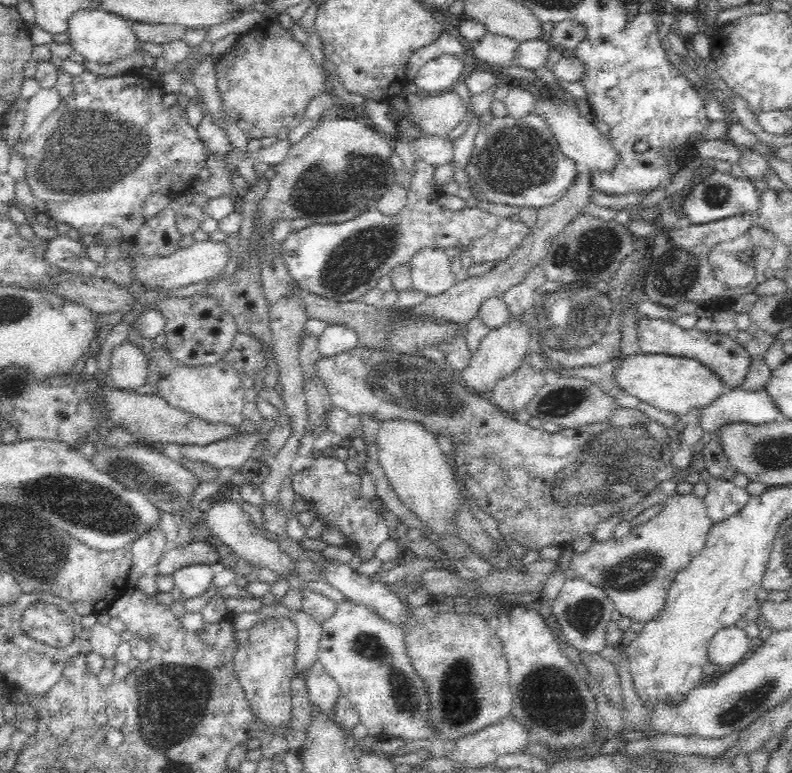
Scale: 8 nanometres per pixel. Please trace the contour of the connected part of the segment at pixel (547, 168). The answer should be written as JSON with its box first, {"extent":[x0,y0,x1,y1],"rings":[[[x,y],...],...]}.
{"extent":[466,117,580,207],"rings":[[[493,117],[487,124],[482,125],[476,133],[473,152],[466,175],[479,189],[482,198],[490,203],[507,204],[510,206],[522,207],[547,207],[559,201],[568,192],[568,188],[574,184],[580,169],[570,158],[567,158],[561,151],[558,142],[546,140],[542,134],[542,128],[538,124],[538,131],[518,121]]]}

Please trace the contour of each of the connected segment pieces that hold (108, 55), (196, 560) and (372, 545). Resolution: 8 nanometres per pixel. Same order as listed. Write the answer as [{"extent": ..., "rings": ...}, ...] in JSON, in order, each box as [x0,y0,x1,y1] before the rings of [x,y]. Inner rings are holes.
[{"extent":[66,7,139,64],"rings":[[[104,7],[84,8],[76,10],[69,17],[68,28],[66,28],[66,36],[68,42],[74,49],[75,53],[80,54],[85,62],[93,62],[96,64],[110,64],[114,61],[128,58],[134,54],[138,48],[139,41],[136,35],[132,33],[132,22],[126,21],[122,16],[115,13],[107,12]]]},{"extent":[156,542,219,576],"rings":[[[190,542],[190,544],[178,546],[172,544],[158,562],[156,573],[161,576],[171,575],[178,568],[192,564],[214,565],[219,560],[217,551],[208,542]]]},{"extent":[291,454,390,563],"rings":[[[322,454],[311,466],[292,476],[291,482],[294,492],[316,506],[319,513],[347,537],[348,545],[365,563],[374,558],[380,545],[389,540],[390,530],[372,499],[362,497],[361,481],[356,477],[358,475],[348,472],[342,460]]]}]

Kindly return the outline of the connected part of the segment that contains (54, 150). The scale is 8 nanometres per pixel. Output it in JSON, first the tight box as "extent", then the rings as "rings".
{"extent":[11,71,209,240],"rings":[[[89,71],[74,76],[73,82],[73,93],[70,96],[64,96],[64,99],[60,100],[59,107],[42,121],[39,130],[30,136],[26,142],[19,142],[18,138],[14,142],[11,152],[20,154],[24,161],[26,161],[25,182],[28,184],[32,195],[44,202],[45,212],[49,217],[74,227],[80,233],[80,236],[98,234],[104,226],[111,225],[120,229],[122,238],[131,240],[138,232],[140,225],[146,222],[146,217],[143,214],[144,202],[146,202],[149,196],[160,193],[179,202],[191,182],[198,177],[199,172],[207,168],[209,153],[199,139],[199,132],[187,123],[184,109],[178,103],[164,108],[163,97],[165,92],[159,84],[155,82],[147,83],[139,76],[121,75],[102,78],[102,76],[96,76],[96,74],[92,74]]]}

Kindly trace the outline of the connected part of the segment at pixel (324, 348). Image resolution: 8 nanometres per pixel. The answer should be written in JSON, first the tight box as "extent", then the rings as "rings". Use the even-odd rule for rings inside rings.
{"extent":[318,323,357,357],"rings":[[[342,323],[329,324],[318,337],[318,349],[320,349],[322,357],[348,352],[357,344],[356,331]]]}

